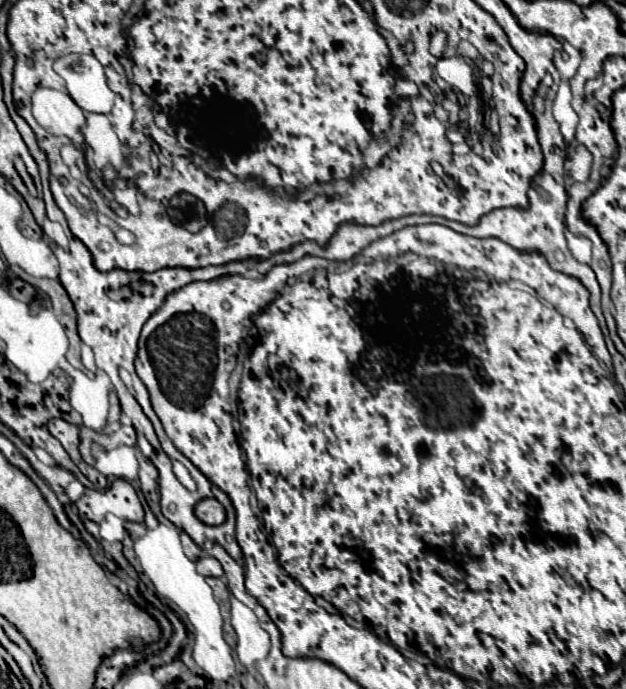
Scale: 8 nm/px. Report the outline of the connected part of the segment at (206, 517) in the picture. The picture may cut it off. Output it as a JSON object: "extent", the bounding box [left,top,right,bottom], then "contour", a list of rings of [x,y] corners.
{"extent":[195,498,225,526],"contour":[[[203,498],[195,506],[195,516],[209,526],[217,526],[217,524],[223,524],[223,520],[225,520],[225,508],[215,498]]]}

